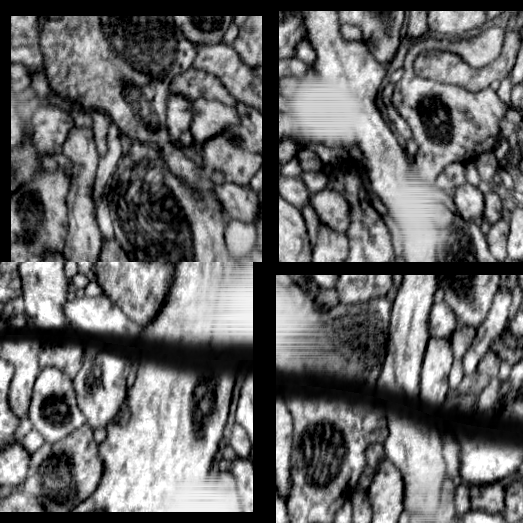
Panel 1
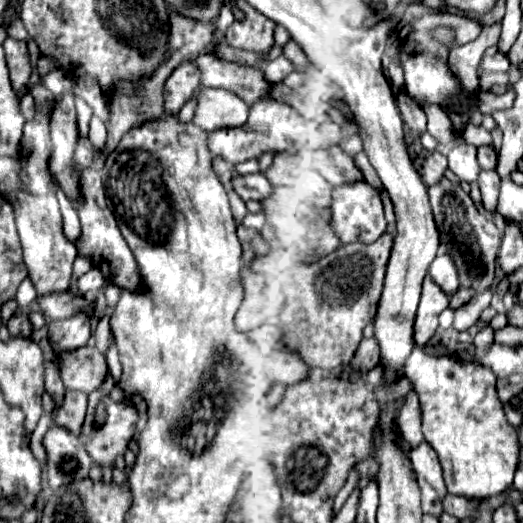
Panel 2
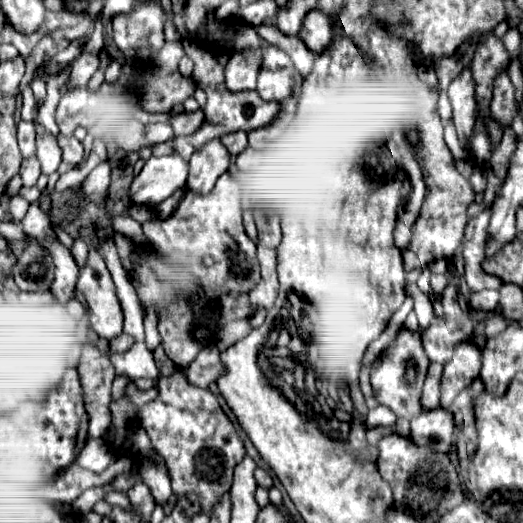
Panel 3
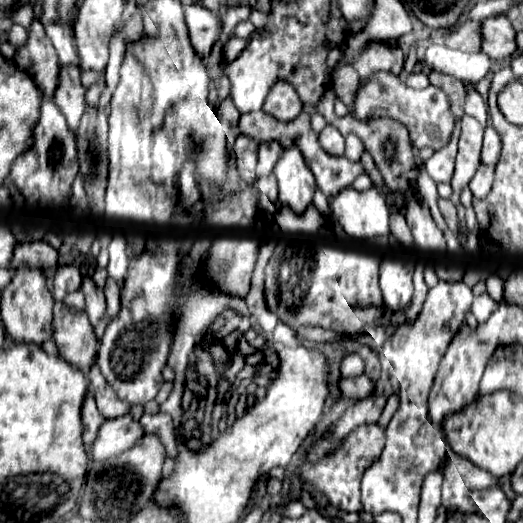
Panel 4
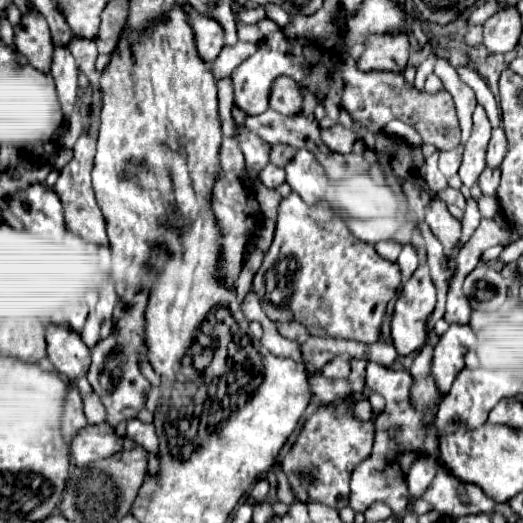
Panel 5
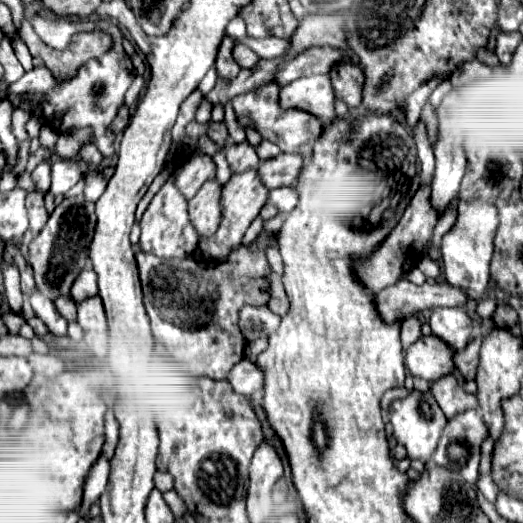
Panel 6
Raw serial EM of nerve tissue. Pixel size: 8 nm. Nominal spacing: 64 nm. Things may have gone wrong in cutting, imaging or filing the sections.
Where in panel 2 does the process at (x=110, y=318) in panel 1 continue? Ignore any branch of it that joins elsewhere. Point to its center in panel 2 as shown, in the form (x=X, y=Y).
(x=60, y=305)

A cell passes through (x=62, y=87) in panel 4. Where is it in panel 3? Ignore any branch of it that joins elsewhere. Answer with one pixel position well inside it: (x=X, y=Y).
(x=460, y=94)

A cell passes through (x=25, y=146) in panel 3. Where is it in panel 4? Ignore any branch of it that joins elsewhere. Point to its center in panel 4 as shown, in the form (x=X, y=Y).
(x=492, y=146)

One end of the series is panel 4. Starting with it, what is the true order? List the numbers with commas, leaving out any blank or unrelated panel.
4, 5, 3, 2, 6, 1

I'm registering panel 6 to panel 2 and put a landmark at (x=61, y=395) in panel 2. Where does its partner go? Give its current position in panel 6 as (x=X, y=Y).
(x=459, y=383)

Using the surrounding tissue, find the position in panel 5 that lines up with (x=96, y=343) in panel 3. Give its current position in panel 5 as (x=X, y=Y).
(x=421, y=358)

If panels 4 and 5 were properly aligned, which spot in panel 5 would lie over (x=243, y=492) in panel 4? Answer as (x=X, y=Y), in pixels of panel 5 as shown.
(x=232, y=495)

